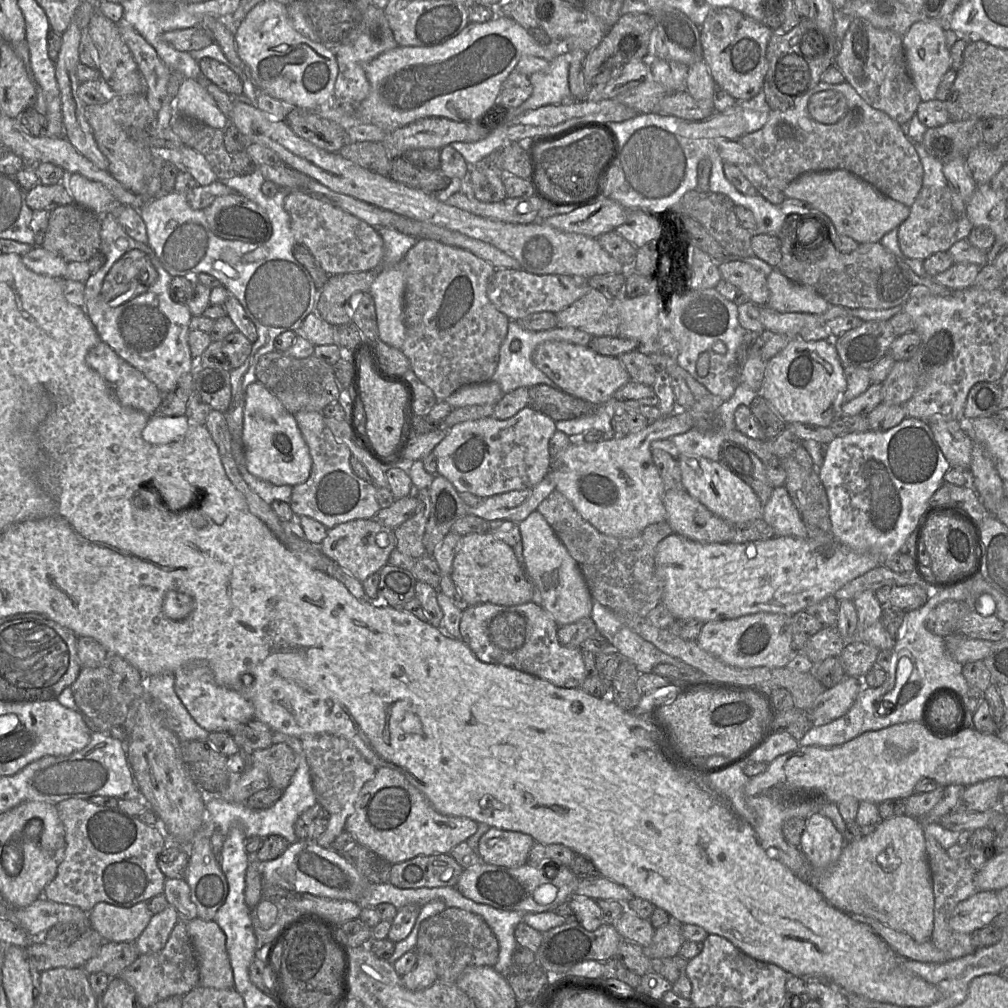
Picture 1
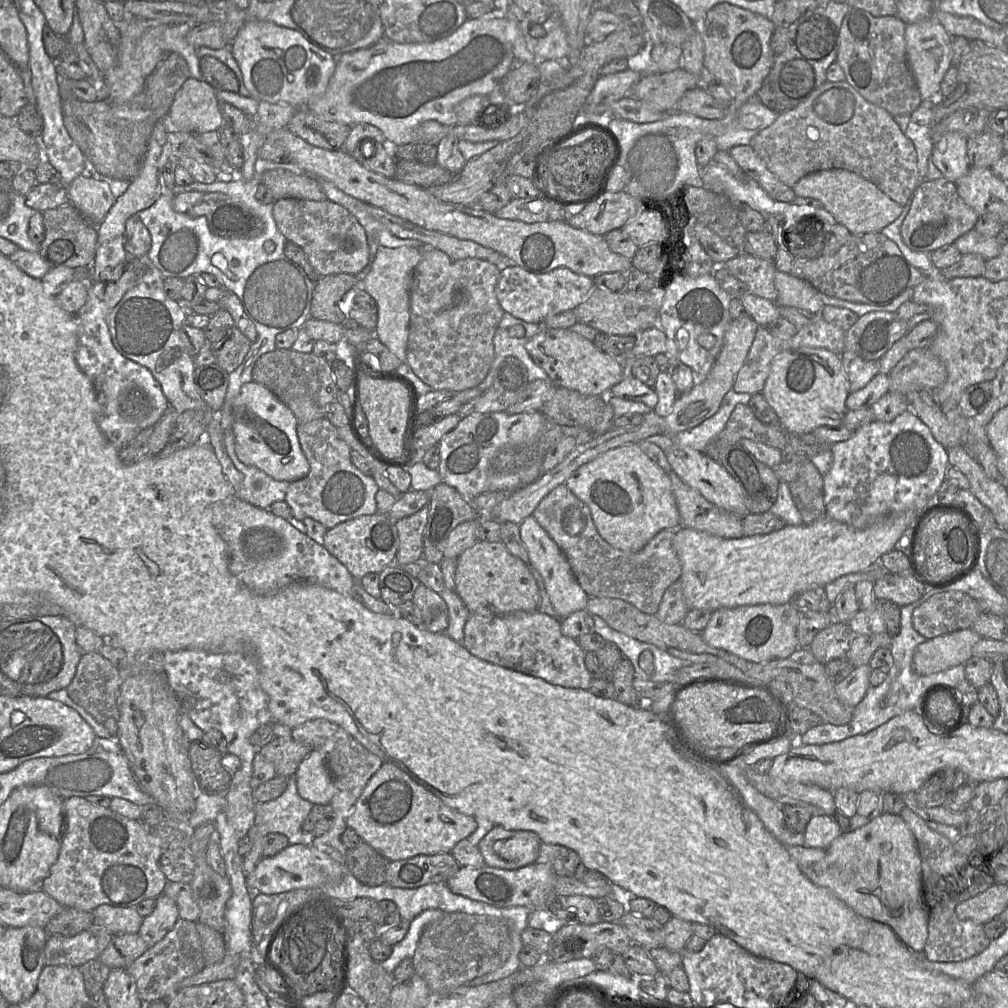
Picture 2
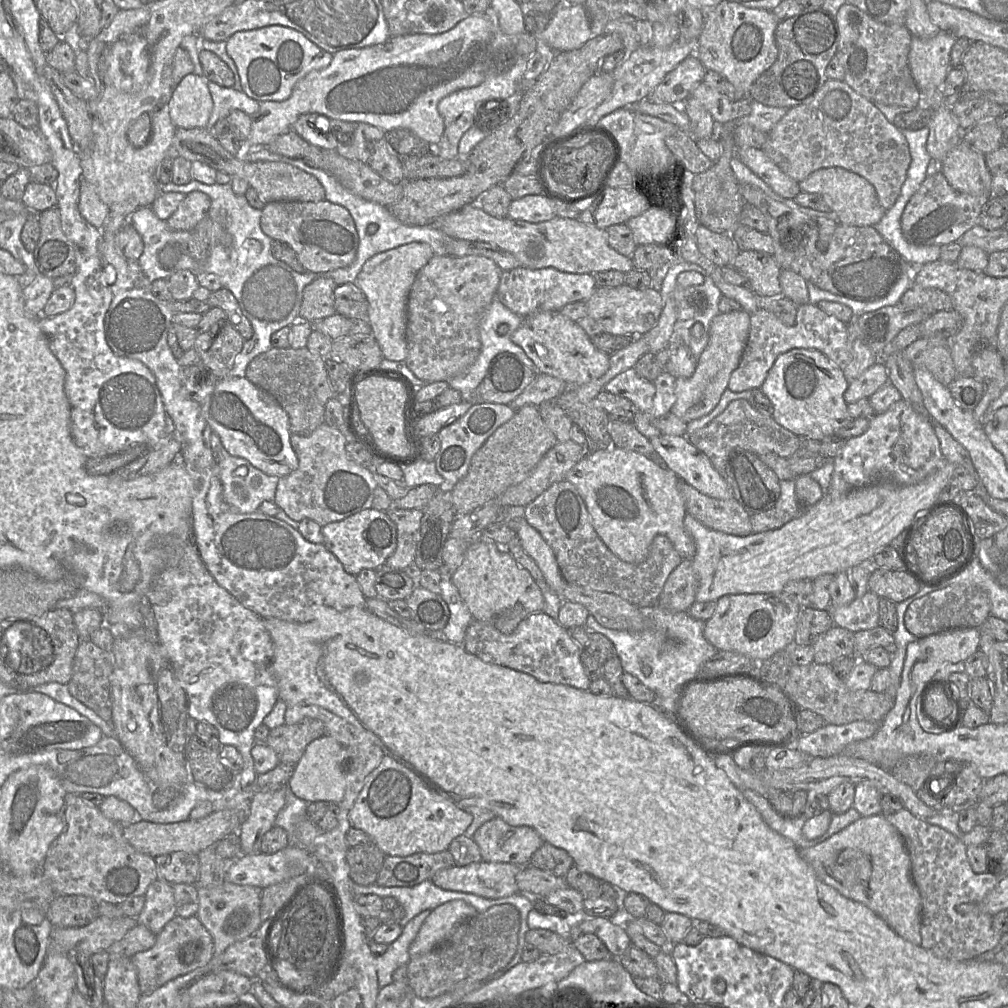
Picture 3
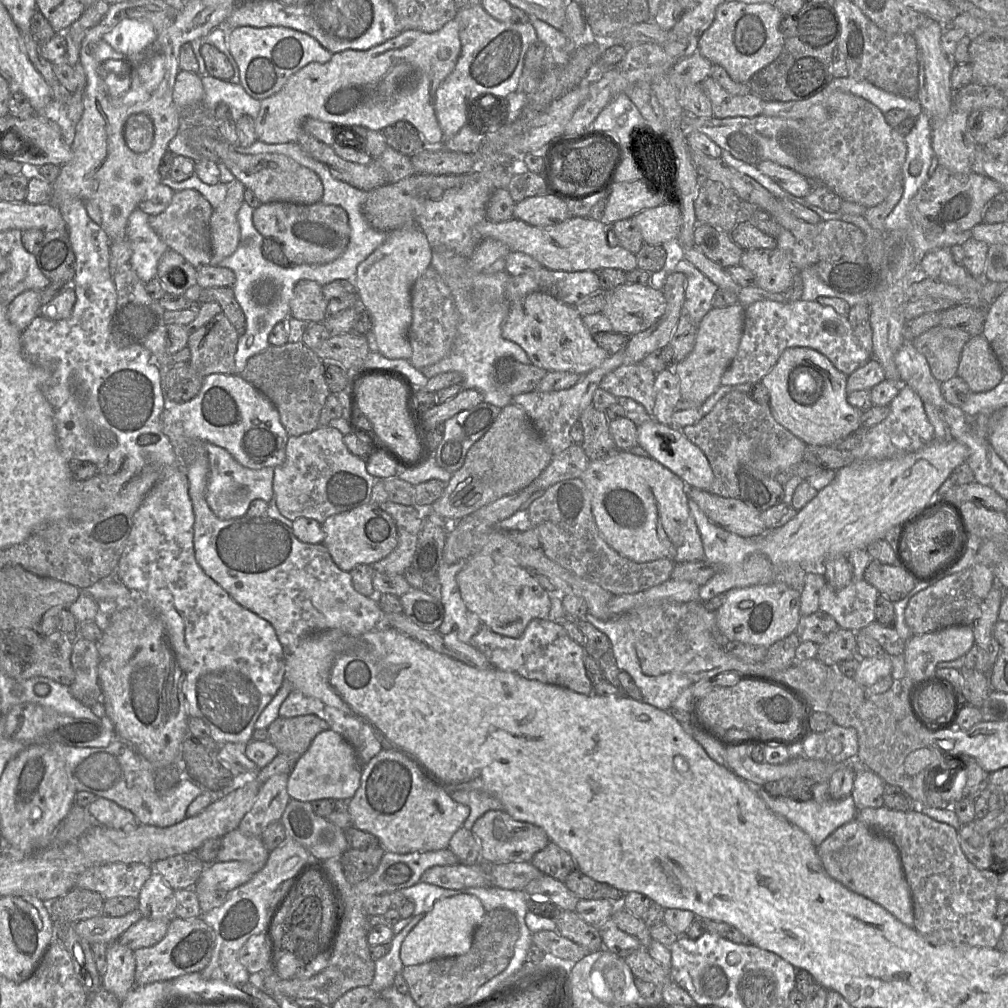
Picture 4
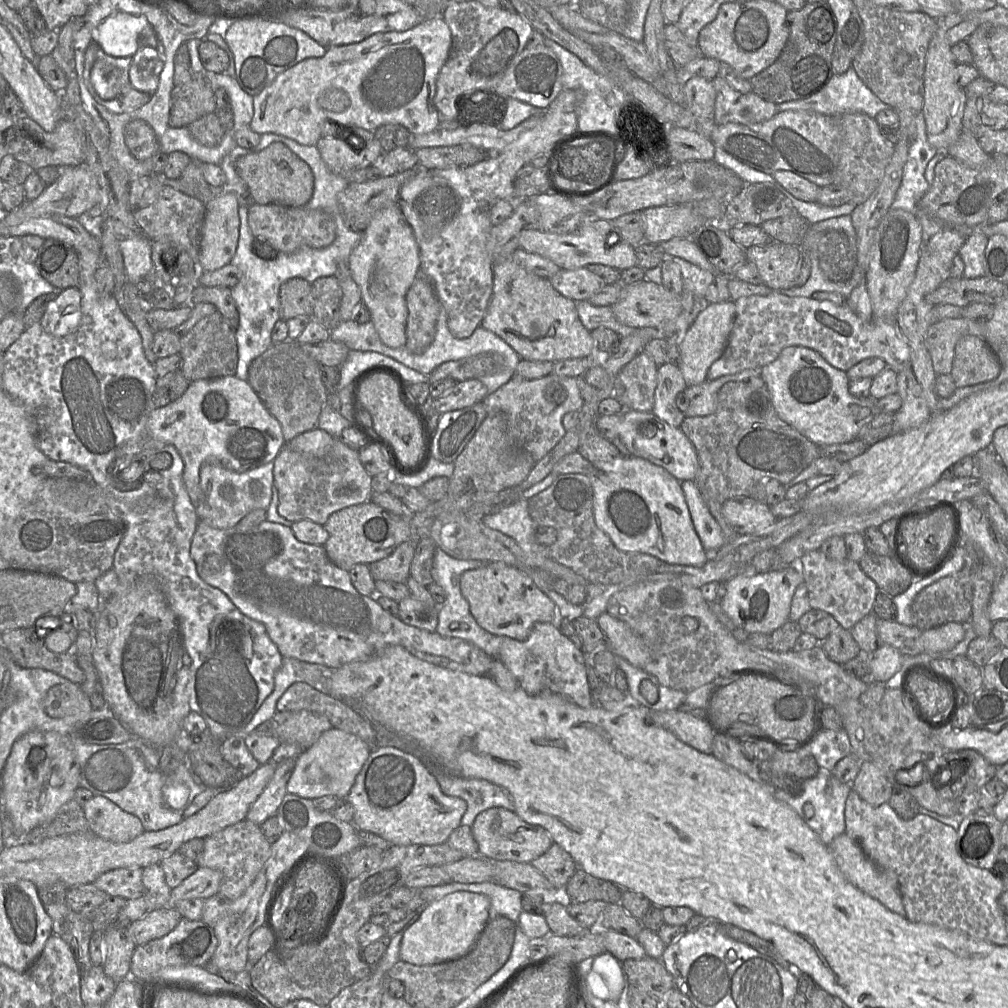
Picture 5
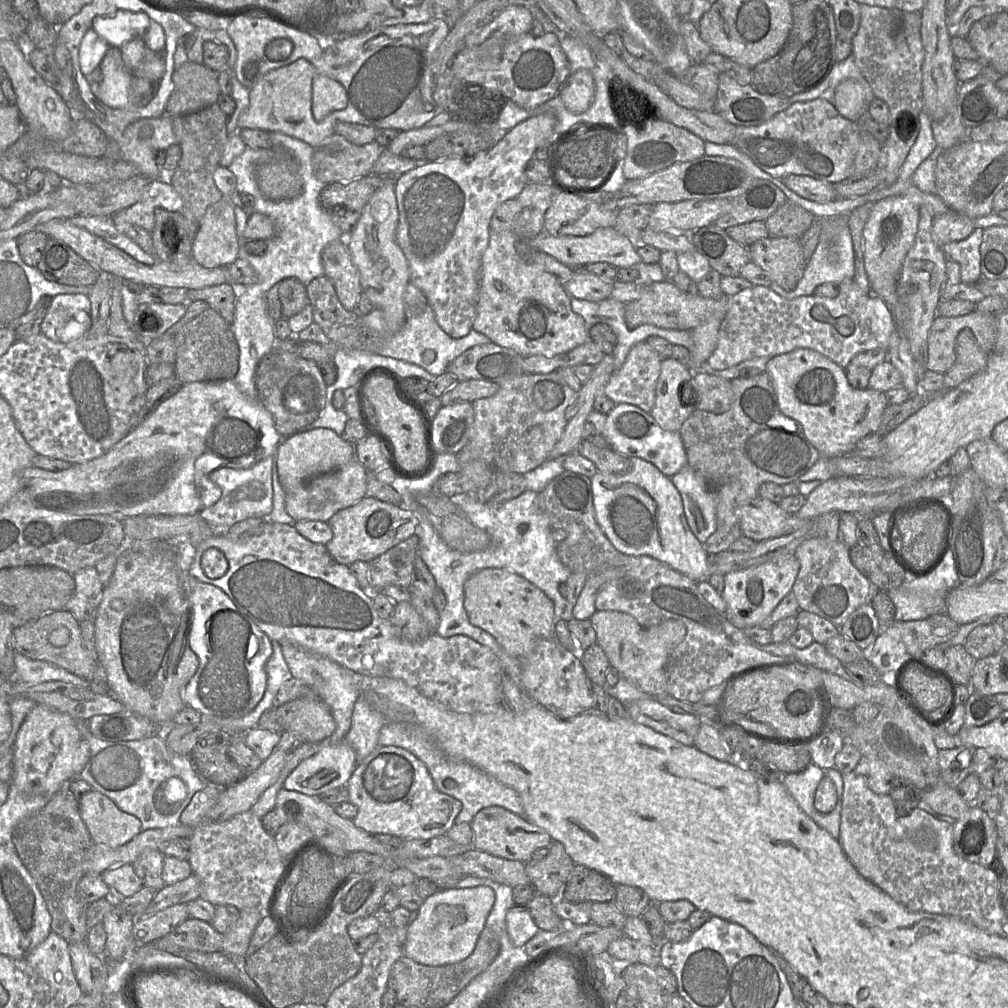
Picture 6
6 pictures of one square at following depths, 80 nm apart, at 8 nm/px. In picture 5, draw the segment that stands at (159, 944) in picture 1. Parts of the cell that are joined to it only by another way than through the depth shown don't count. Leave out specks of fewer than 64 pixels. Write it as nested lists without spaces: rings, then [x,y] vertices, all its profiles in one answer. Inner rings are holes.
[[[160,864],[142,868],[142,885],[147,912],[167,908],[172,889],[165,882]]]

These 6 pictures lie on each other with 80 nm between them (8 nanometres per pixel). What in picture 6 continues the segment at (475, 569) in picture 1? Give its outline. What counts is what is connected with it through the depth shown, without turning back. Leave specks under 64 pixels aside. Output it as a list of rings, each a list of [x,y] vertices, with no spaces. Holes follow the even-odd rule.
[[[486,568],[464,583],[464,606],[472,625],[491,634],[507,654],[525,658],[541,639],[555,638],[552,600],[524,577],[503,568]]]

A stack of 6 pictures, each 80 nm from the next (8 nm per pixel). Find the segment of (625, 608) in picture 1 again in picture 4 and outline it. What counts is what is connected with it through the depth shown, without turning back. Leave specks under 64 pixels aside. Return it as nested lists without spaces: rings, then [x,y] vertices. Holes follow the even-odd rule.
[[[580,478],[563,480],[546,489],[542,496],[529,505],[528,513],[531,529],[538,534],[541,549],[548,558],[579,577],[599,585],[613,595],[635,594],[662,584],[670,578],[676,564],[667,558],[637,563],[611,548],[597,528],[592,514],[590,493]]]

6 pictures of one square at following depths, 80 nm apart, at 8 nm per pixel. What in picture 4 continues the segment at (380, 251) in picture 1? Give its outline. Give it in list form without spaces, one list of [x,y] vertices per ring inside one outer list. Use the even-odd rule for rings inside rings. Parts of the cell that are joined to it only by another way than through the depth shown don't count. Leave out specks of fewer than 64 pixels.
[[[275,201],[254,209],[253,224],[265,239],[281,244],[293,264],[326,264],[339,258],[346,250],[351,229],[347,212],[337,205],[295,204]]]

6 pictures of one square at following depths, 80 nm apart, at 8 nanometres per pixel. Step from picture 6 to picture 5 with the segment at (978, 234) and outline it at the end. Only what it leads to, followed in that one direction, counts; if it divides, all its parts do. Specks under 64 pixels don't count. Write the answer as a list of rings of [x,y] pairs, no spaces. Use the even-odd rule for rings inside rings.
[[[980,228],[973,229],[975,231],[966,238],[958,251],[964,262],[963,276],[966,278],[979,278],[984,275],[984,258],[988,237]]]

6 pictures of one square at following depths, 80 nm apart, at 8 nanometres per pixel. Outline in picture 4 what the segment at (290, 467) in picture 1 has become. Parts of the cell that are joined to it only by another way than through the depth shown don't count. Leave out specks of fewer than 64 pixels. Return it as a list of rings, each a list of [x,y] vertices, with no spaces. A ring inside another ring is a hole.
[[[211,374],[204,377],[199,393],[190,401],[168,403],[162,413],[163,432],[183,462],[186,441],[199,439],[225,450],[250,469],[275,468],[286,459],[288,434],[274,404],[240,375]]]

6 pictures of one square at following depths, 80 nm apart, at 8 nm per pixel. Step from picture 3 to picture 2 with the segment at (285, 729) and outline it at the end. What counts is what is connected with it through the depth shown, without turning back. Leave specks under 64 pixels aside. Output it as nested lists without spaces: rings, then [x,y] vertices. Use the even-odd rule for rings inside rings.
[[[274,737],[257,750],[274,765],[276,775],[284,777],[295,775],[298,766],[310,751],[309,747],[293,738],[283,737]]]

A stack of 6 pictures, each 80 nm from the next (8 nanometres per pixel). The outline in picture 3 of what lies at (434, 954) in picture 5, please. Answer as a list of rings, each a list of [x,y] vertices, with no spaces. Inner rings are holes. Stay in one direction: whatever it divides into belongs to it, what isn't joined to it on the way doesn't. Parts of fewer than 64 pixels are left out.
[[[463,900],[448,901],[433,909],[409,947],[410,958],[419,957],[440,945],[454,928],[476,916],[477,910]]]

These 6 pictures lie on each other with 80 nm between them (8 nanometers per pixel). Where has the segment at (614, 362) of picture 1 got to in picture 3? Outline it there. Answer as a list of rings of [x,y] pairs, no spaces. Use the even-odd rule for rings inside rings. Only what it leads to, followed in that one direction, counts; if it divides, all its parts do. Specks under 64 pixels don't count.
[[[542,311],[525,317],[510,339],[524,350],[540,373],[559,378],[570,386],[591,382],[603,376],[610,366],[610,356],[596,348],[583,328],[560,311]]]

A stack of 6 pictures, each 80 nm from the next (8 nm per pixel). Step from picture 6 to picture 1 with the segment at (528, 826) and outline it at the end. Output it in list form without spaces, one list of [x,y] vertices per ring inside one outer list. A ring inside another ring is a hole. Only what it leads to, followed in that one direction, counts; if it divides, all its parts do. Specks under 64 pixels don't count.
[[[491,827],[479,840],[479,856],[487,864],[518,868],[528,862],[534,844],[528,834]]]

